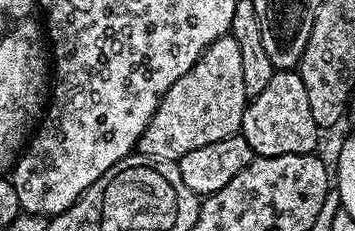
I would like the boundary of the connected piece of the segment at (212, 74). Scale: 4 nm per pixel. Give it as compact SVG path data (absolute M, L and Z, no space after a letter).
M227 34L212 42L212 46L208 46L192 66L192 70L188 70L184 78L176 78L176 82L172 82L172 86L162 95L156 114L152 114L144 134L140 134L137 155L177 162L184 158L184 154L200 146L209 146L211 142L220 142L220 138L239 135L247 103L244 70L240 66L240 46L234 36Z

